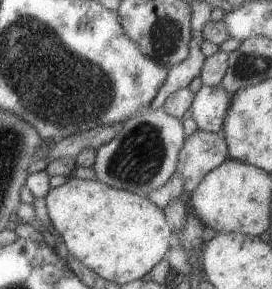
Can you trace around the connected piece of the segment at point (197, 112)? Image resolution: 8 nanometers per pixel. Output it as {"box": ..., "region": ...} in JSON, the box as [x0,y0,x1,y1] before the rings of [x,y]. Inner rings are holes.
{"box":[189,84,232,135],"region":[[[220,84],[201,86],[194,93],[189,108],[191,117],[198,126],[197,129],[222,135],[222,123],[224,123],[230,99],[232,95],[229,95]]]}

